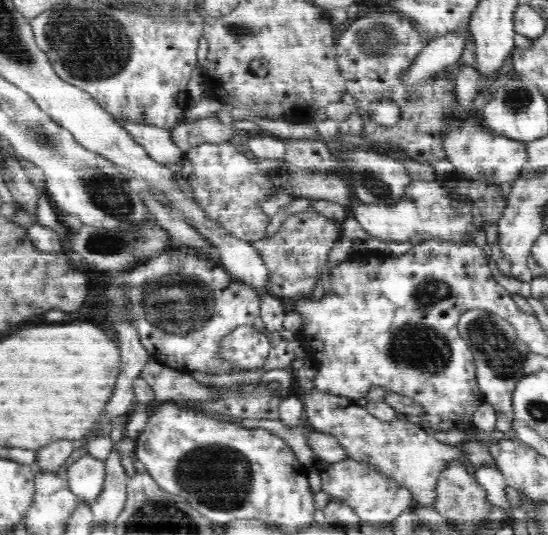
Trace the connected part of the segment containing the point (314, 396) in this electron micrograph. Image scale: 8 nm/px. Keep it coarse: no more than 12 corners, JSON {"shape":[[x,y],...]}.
{"shape":[[313,389],[312,431],[337,438],[432,507],[439,475],[465,455],[419,424],[383,422]]}

